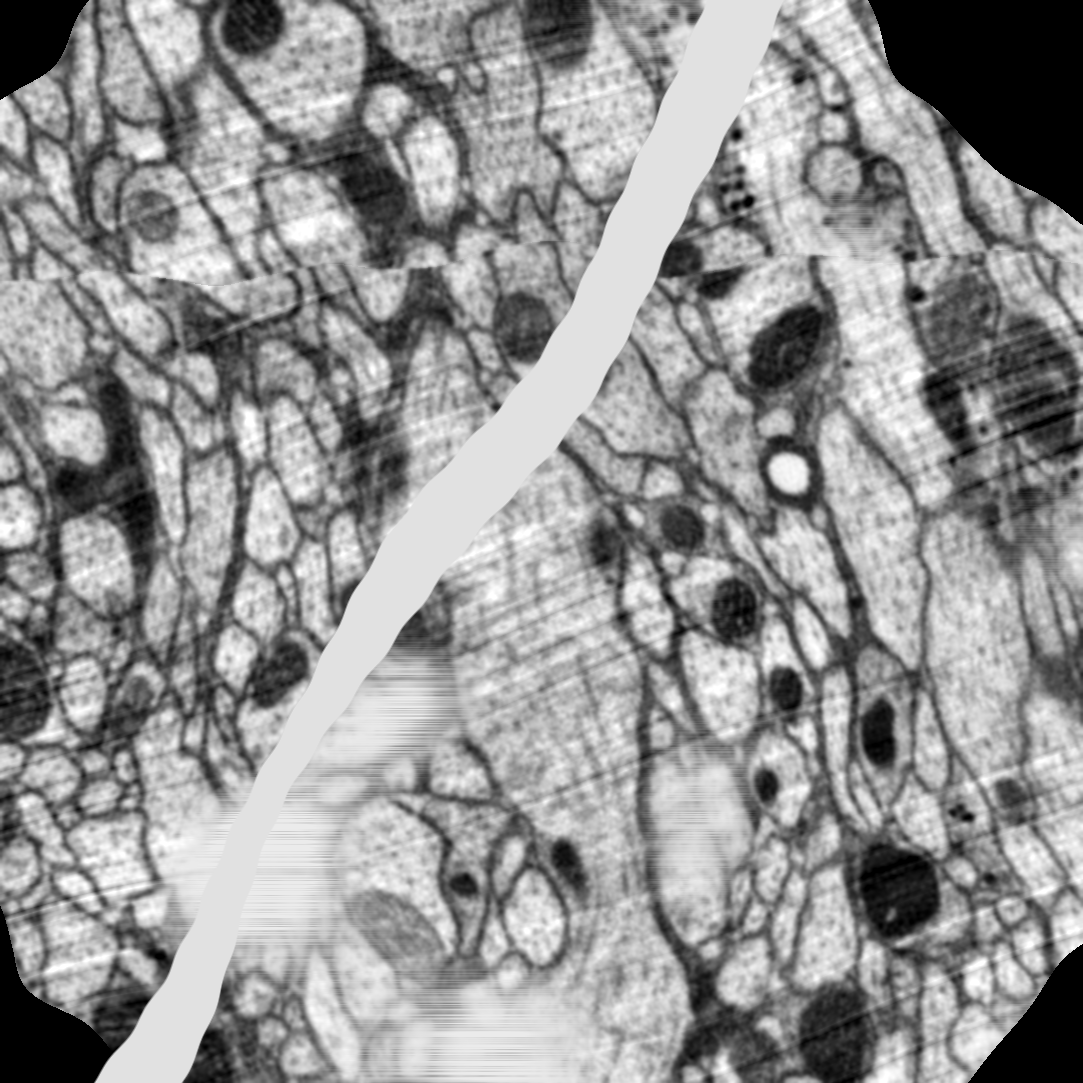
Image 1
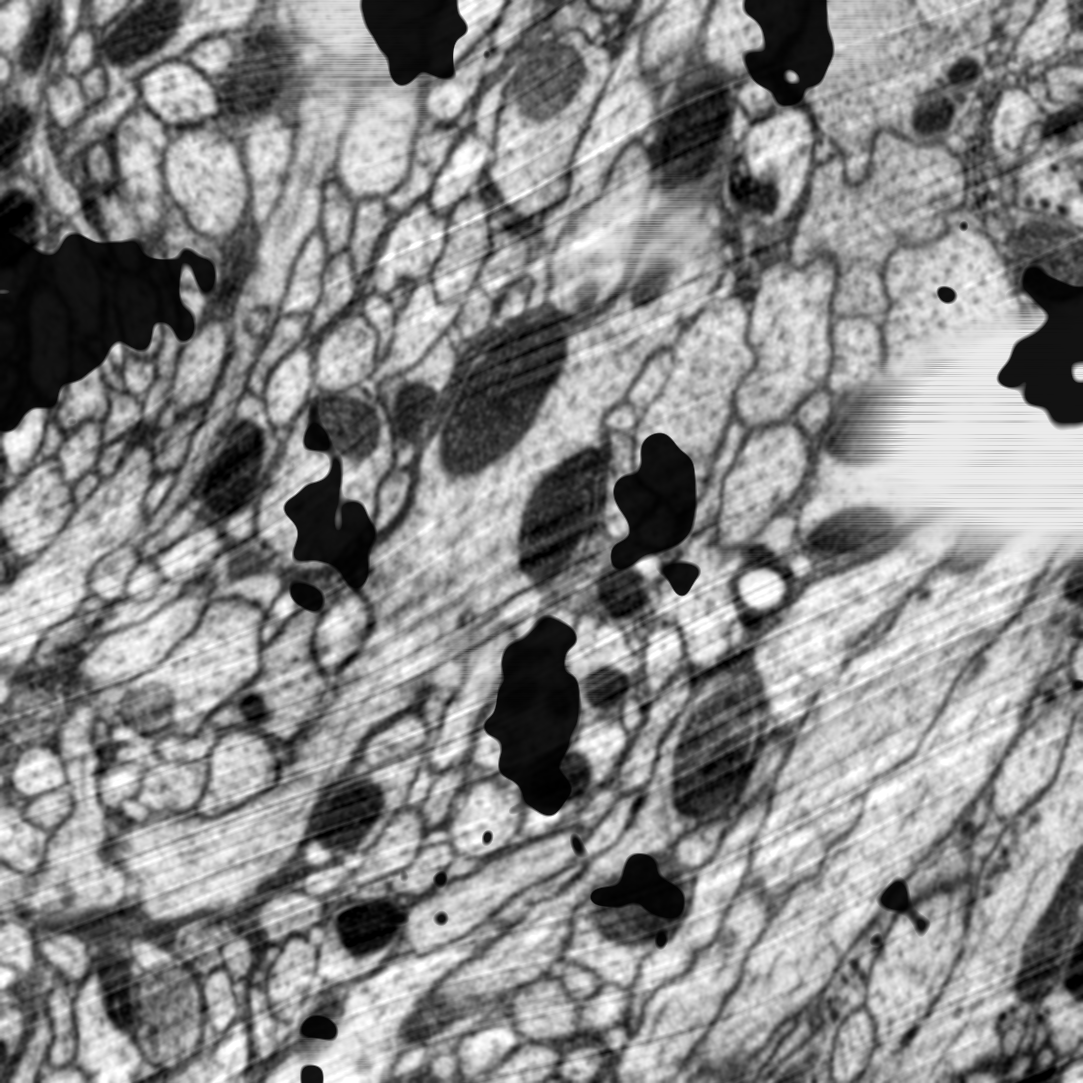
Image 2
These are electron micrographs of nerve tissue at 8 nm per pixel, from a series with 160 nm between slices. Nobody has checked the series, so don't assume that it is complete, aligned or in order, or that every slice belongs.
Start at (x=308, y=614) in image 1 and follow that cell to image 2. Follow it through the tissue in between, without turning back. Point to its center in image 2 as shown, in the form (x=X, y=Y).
(x=418, y=327)

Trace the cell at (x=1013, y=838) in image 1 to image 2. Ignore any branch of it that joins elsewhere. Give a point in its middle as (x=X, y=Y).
(x=714, y=887)

